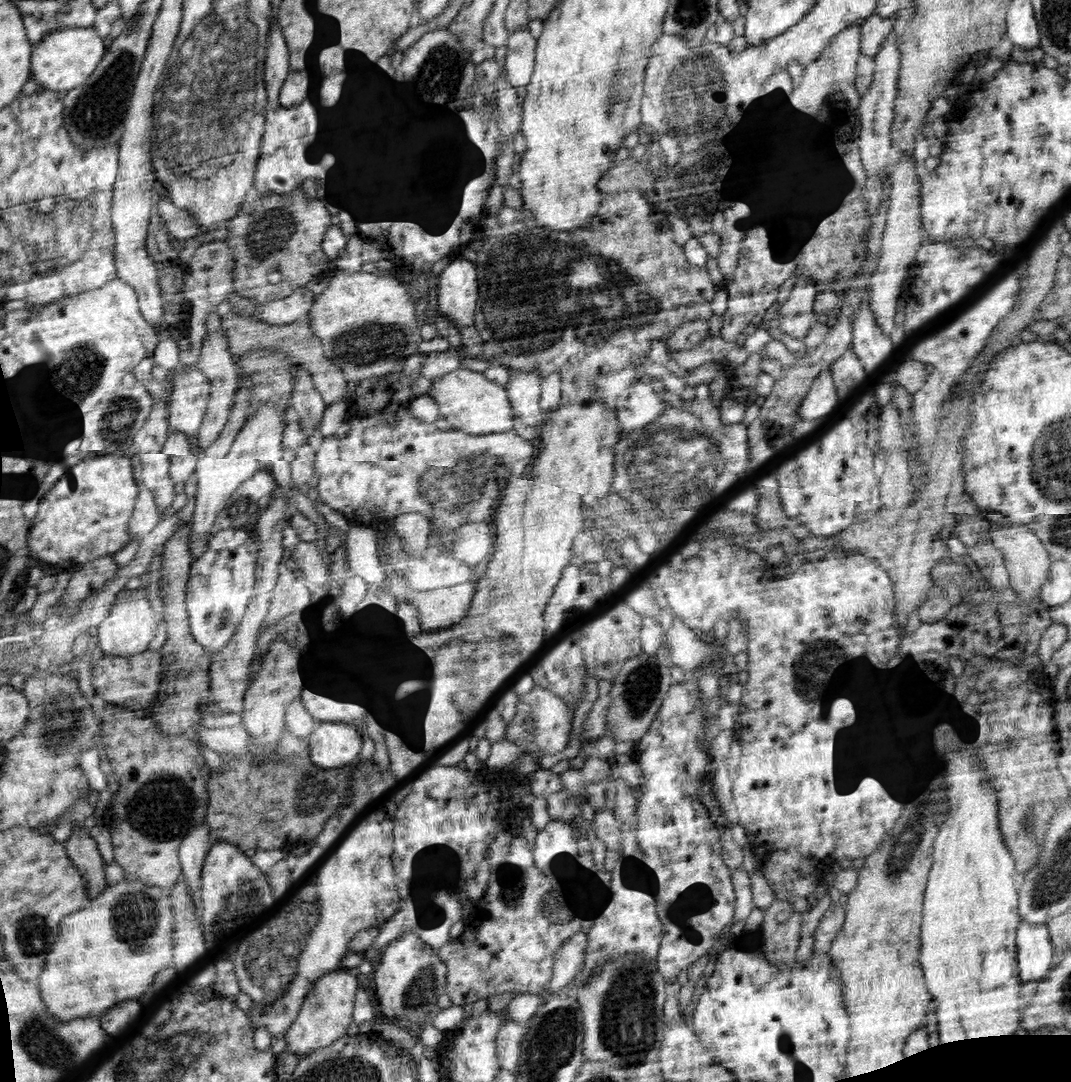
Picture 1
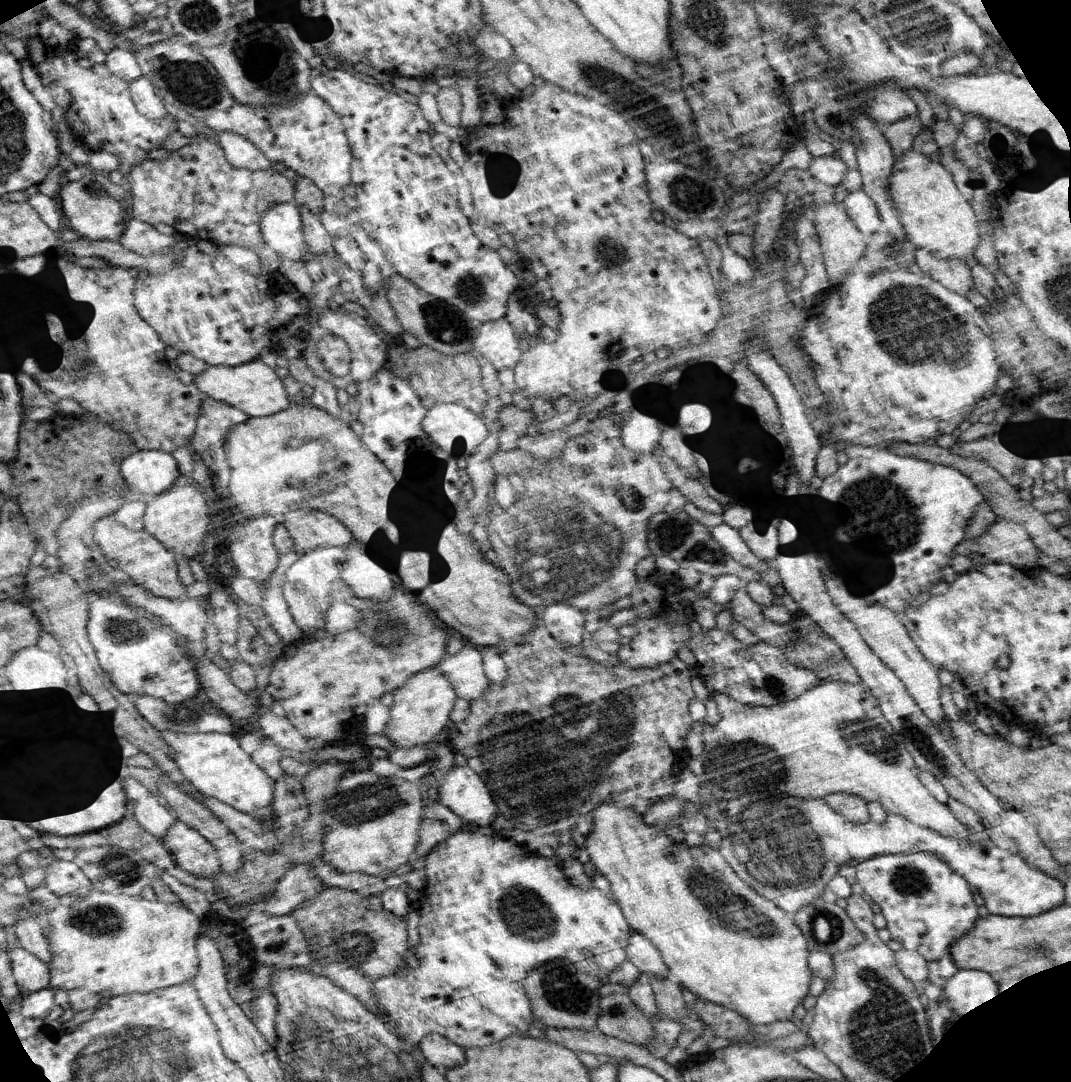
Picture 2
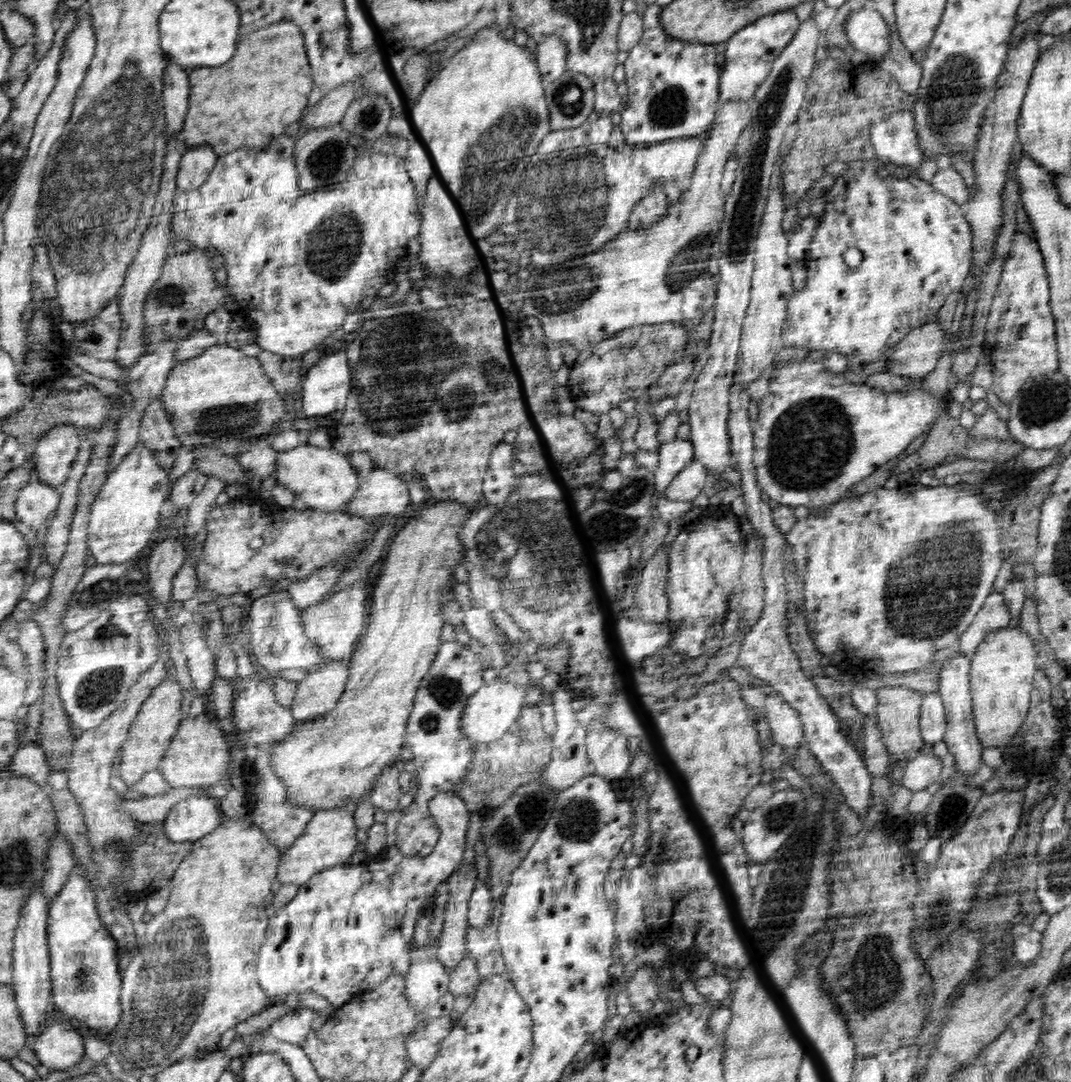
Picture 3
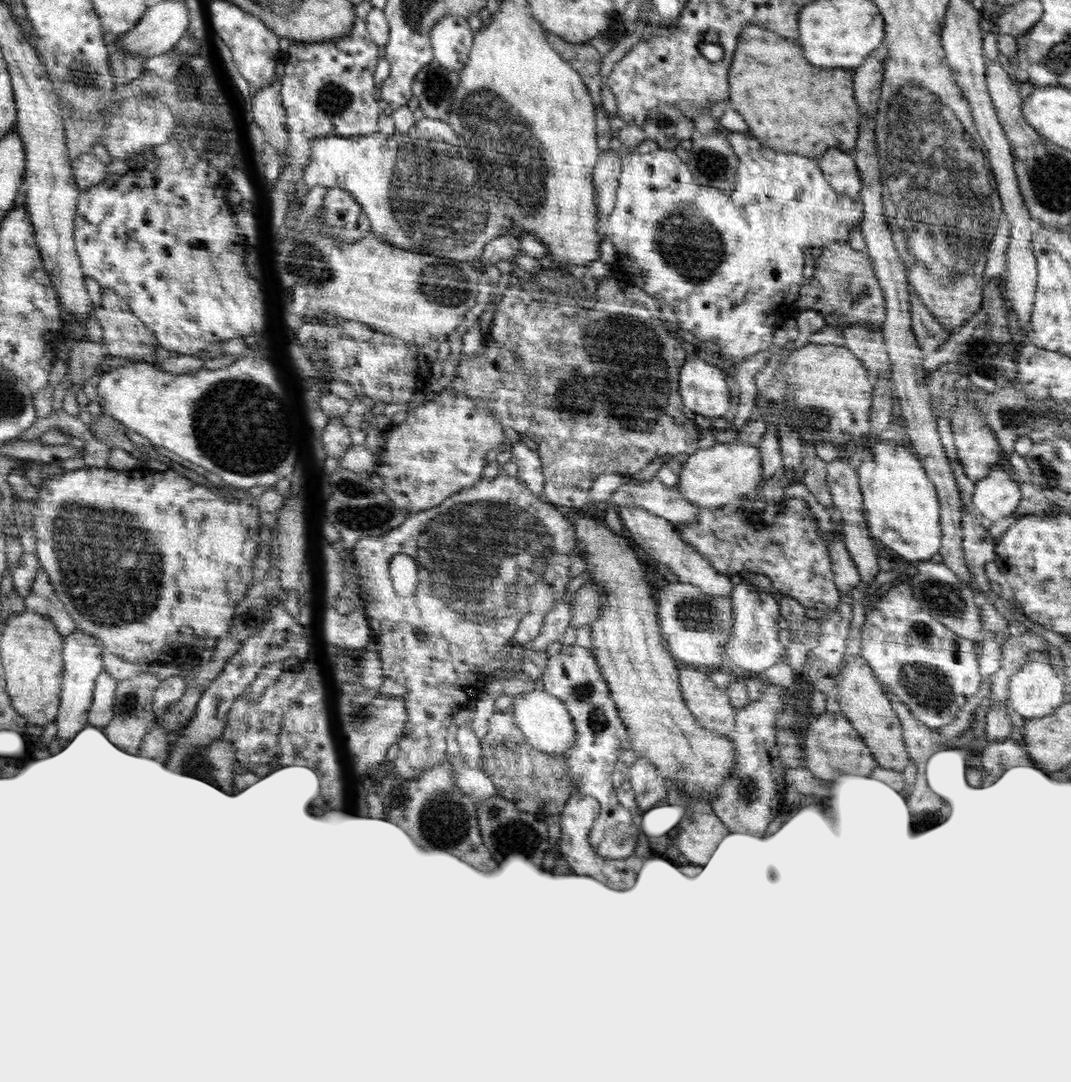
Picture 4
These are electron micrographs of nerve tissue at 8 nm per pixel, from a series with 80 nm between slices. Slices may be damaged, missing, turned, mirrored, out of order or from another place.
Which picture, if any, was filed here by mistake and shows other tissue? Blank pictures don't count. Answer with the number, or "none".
none

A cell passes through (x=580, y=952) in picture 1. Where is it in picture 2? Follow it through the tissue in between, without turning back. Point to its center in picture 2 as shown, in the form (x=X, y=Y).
(x=241, y=153)

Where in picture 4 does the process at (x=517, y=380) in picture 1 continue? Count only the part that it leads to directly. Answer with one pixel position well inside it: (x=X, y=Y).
(x=668, y=503)

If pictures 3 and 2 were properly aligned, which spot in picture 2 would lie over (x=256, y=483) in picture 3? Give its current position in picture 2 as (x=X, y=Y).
(x=354, y=738)

